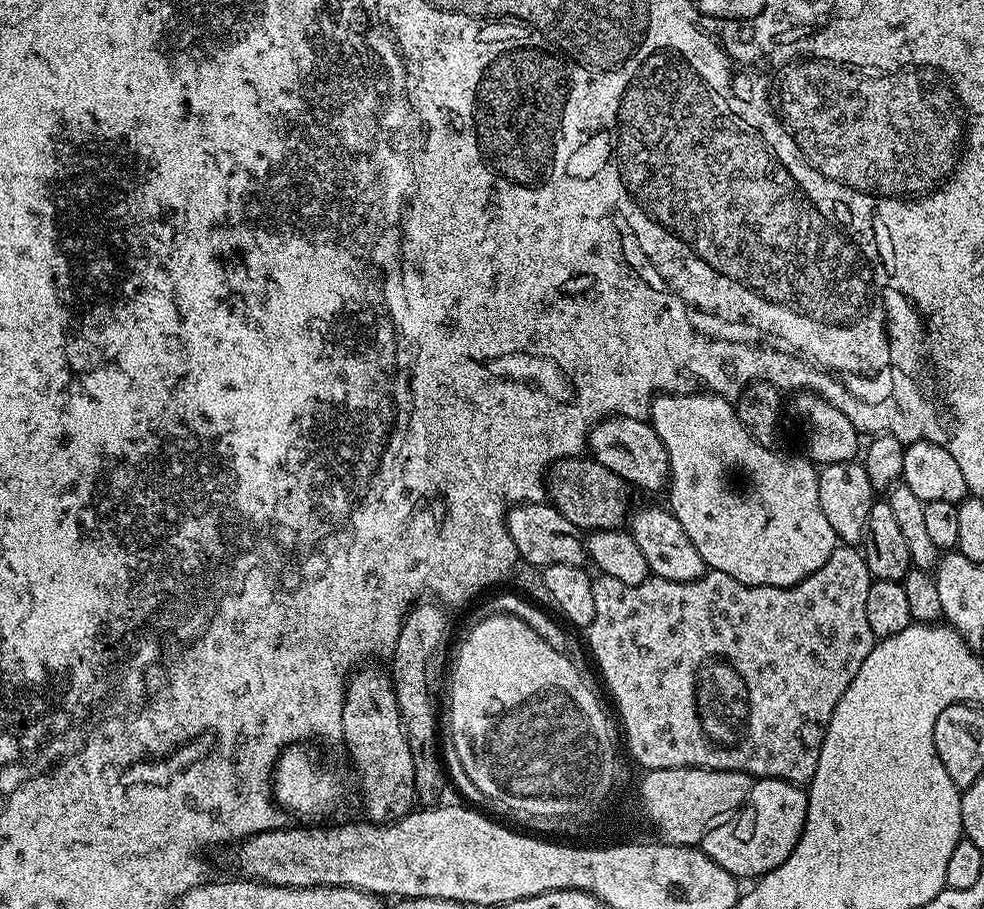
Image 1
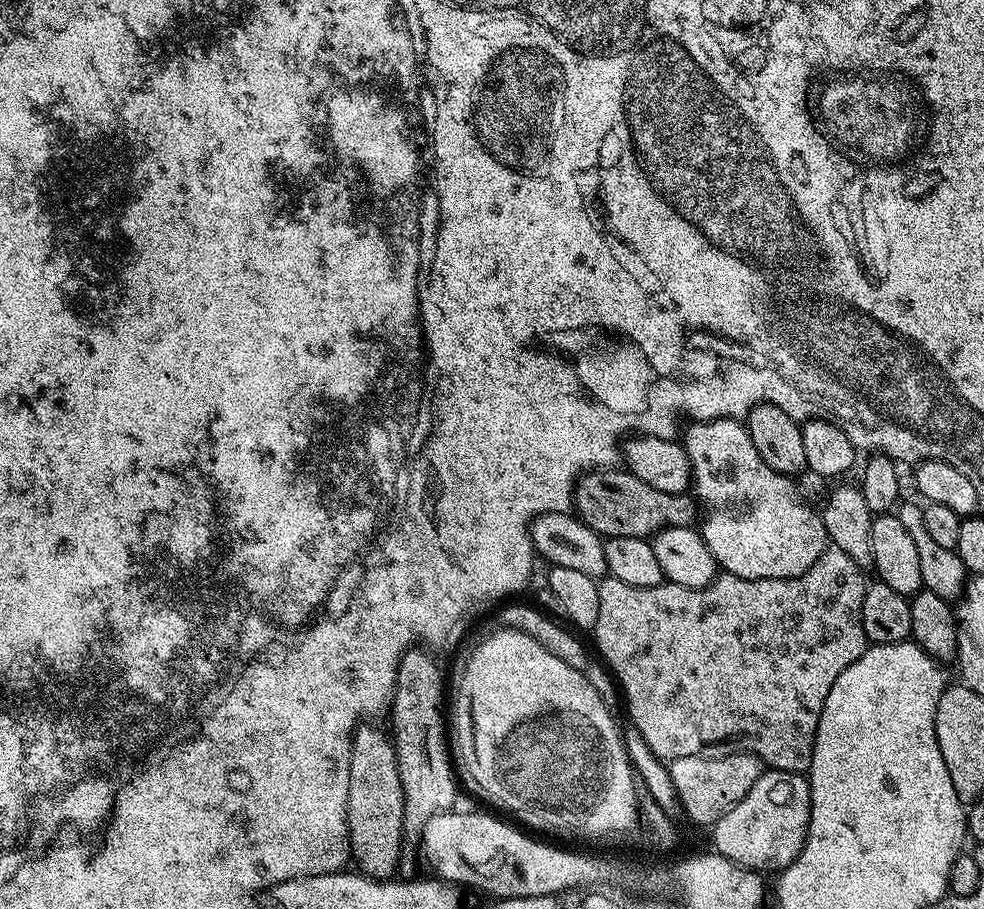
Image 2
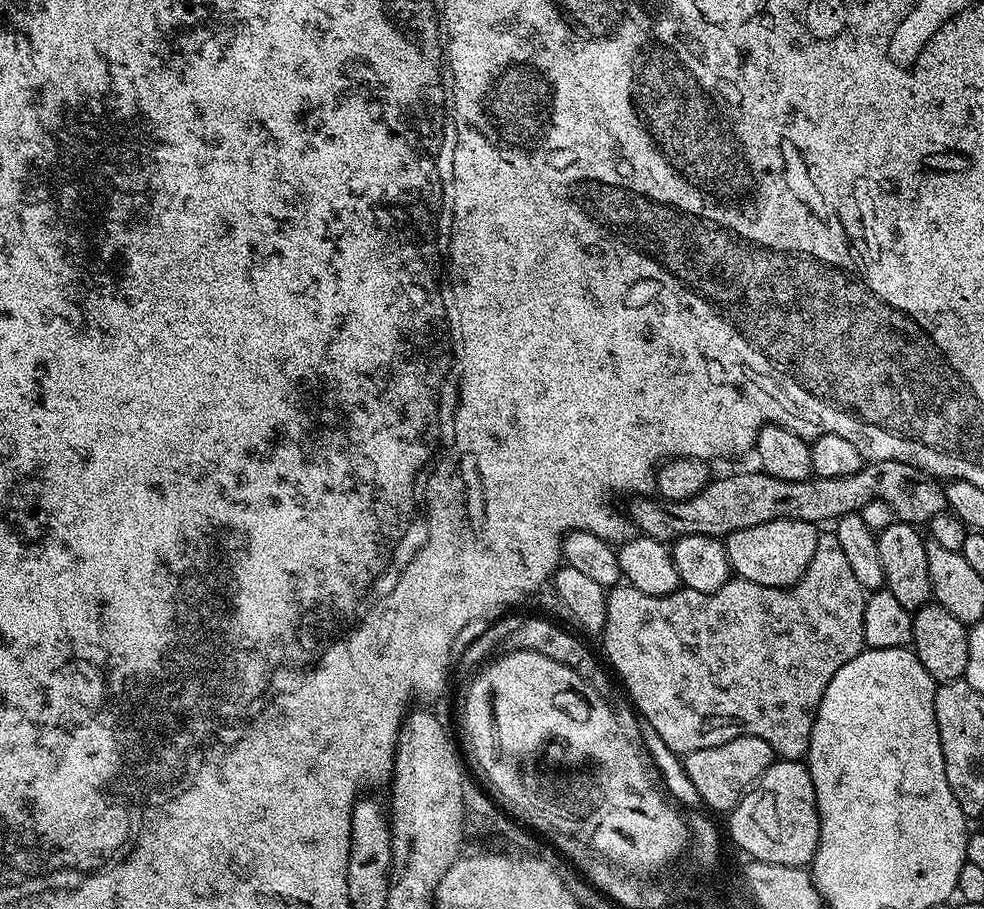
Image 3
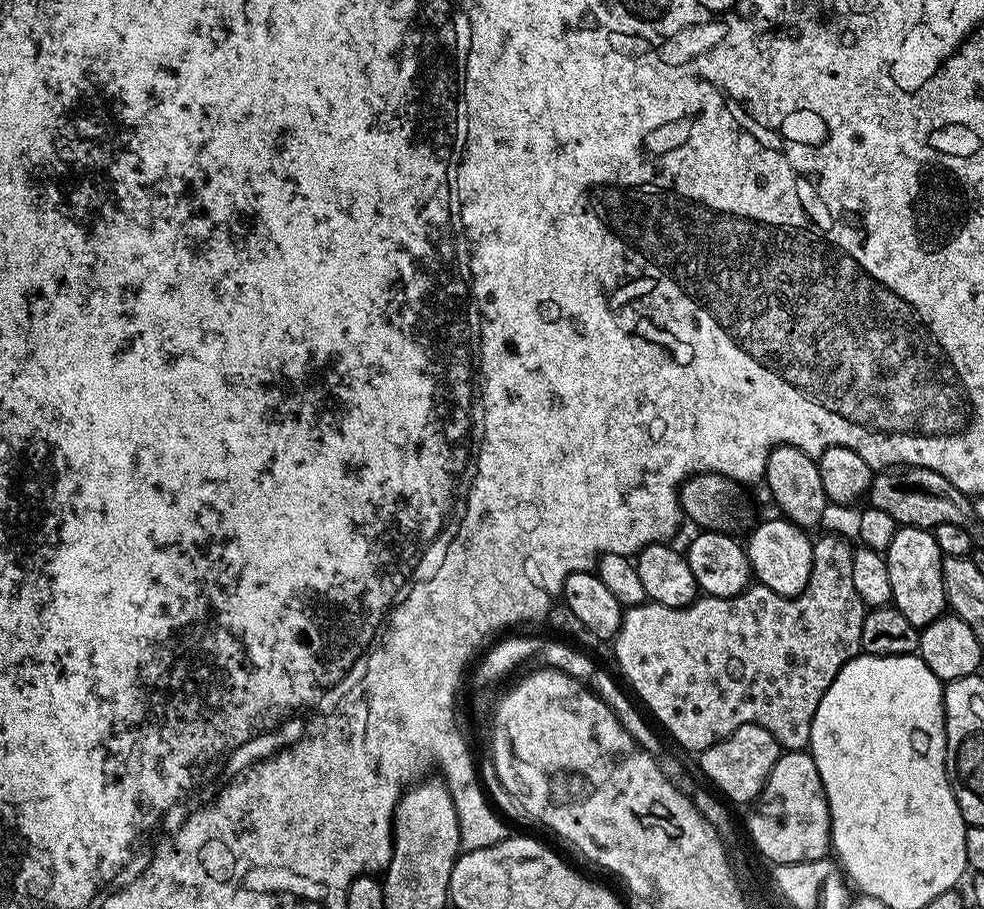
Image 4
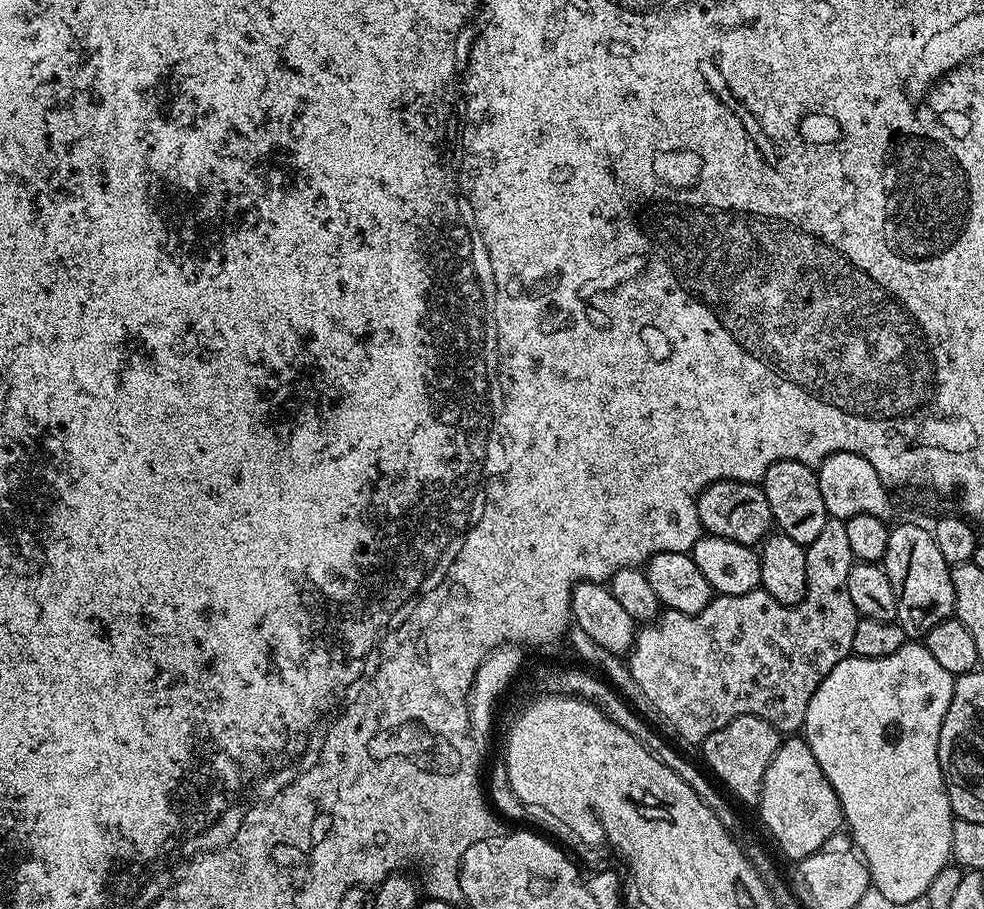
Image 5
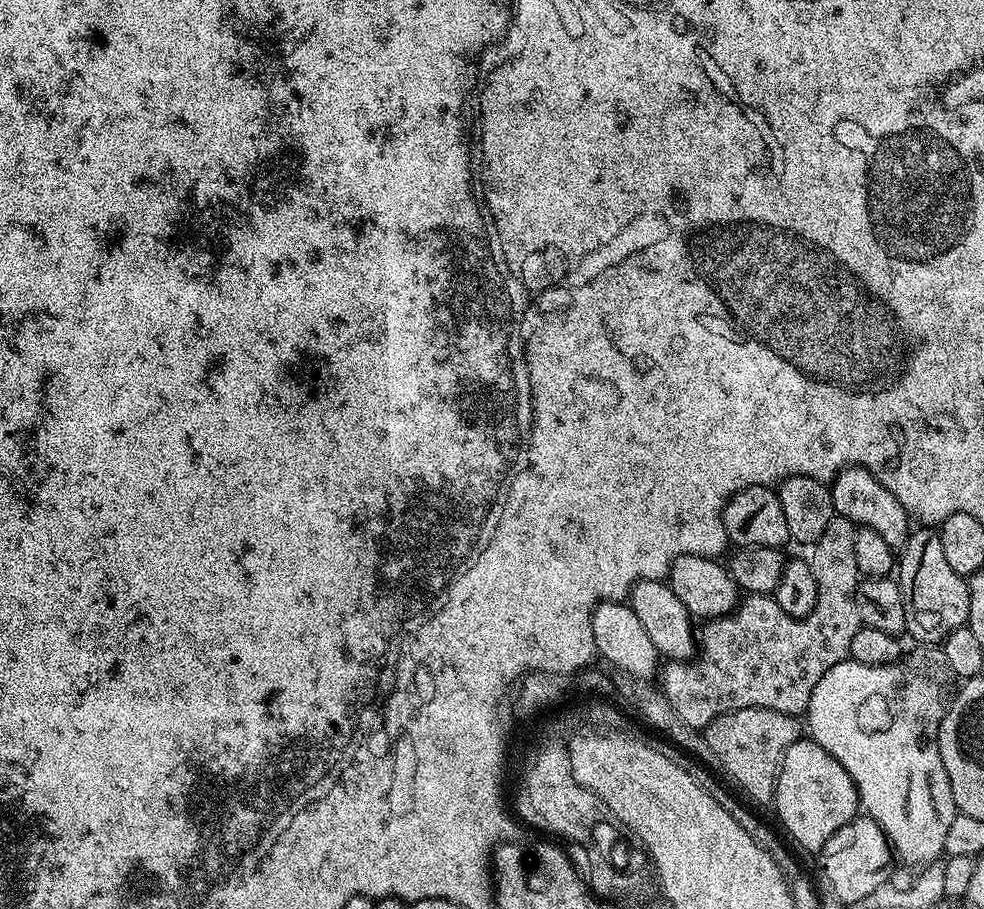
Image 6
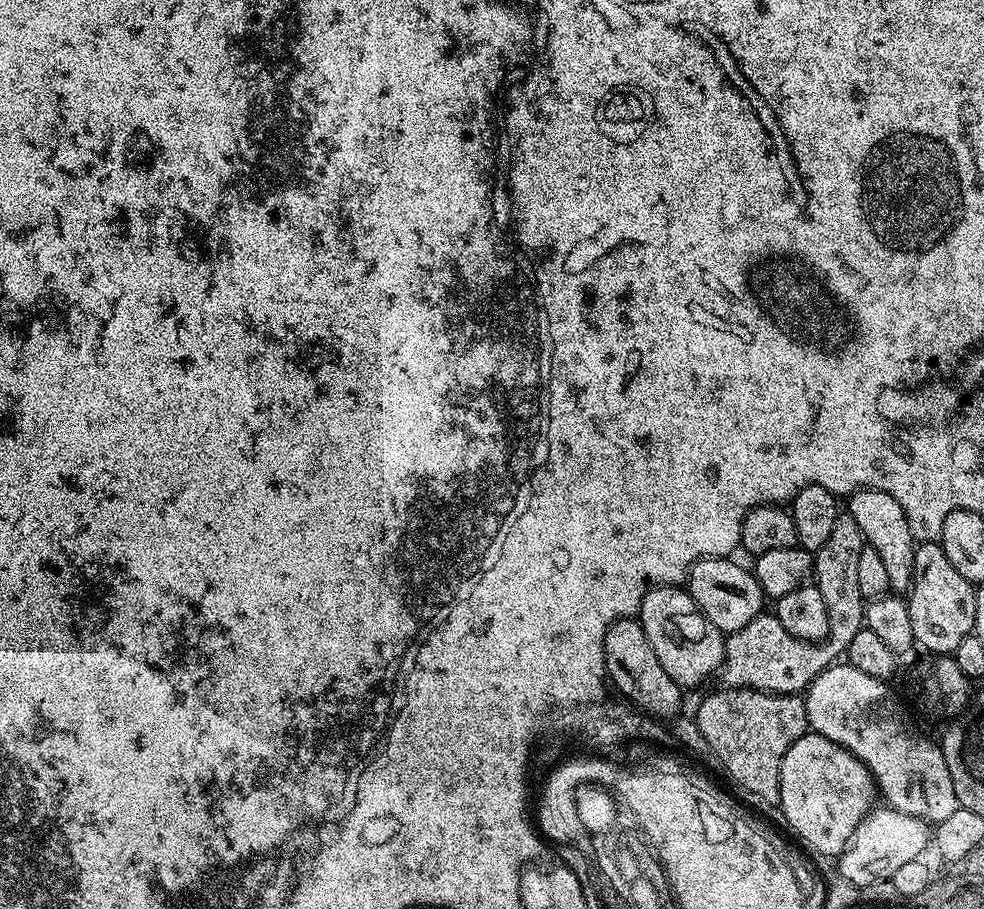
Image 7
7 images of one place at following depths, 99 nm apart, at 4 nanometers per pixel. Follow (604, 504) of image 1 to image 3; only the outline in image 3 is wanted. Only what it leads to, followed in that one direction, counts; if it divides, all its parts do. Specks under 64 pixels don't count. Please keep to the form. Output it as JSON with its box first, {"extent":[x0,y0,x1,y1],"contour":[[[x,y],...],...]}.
{"extent":[626,460,948,542],"contour":[[[873,460],[865,463],[864,467],[858,470],[858,474],[848,474],[846,478],[816,476],[798,482],[774,478],[763,470],[755,471],[740,472],[737,476],[724,476],[721,480],[709,479],[708,485],[698,494],[694,494],[694,498],[688,498],[682,502],[657,498],[652,494],[637,496],[627,501],[629,504],[626,515],[632,521],[637,533],[655,540],[675,542],[678,538],[690,534],[727,538],[732,532],[746,530],[750,526],[762,526],[766,522],[774,522],[775,520],[797,520],[798,522],[824,526],[823,524],[827,520],[835,522],[841,516],[849,516],[851,512],[859,513],[866,506],[866,502],[871,500],[886,502],[886,506],[890,506],[890,510],[894,510],[897,521],[917,526],[927,525],[928,520],[934,518],[934,514],[942,514],[948,508],[944,484],[937,477],[918,470],[918,466],[910,466],[906,462],[898,462],[897,460]]]}

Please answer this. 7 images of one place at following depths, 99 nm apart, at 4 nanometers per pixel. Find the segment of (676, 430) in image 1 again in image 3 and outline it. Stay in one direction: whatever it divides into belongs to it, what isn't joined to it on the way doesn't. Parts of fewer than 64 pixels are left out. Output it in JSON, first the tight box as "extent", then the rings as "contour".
{"extent":[726,520,817,588],"contour":[[[775,520],[732,532],[726,538],[728,565],[741,580],[771,588],[790,588],[800,581],[806,566],[810,566],[817,535],[817,525],[797,520]]]}

